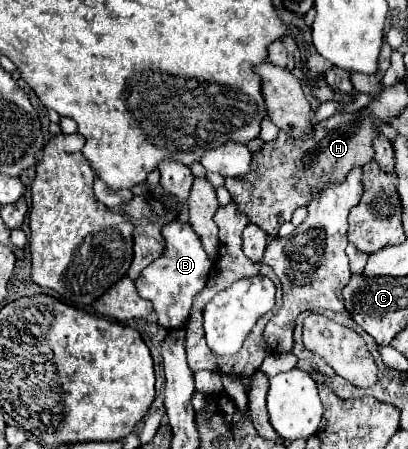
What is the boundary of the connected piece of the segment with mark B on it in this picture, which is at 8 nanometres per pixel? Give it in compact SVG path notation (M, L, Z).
M175 219L161 229L161 235L165 239L163 255L141 271L135 286L143 299L153 303L153 311L157 313L159 325L163 325L165 329L179 329L189 319L193 297L207 283L211 261L189 223L181 223L179 219Z

